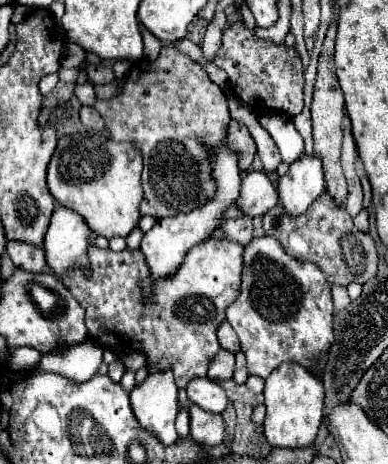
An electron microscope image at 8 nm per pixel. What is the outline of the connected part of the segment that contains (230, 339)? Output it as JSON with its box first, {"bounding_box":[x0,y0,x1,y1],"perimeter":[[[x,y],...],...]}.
{"bounding_box":[218,321,240,353],"perimeter":[[[224,321],[220,327],[218,327],[218,341],[220,341],[220,347],[230,351],[230,353],[238,353],[240,351],[240,343],[238,343],[238,337],[234,333],[234,329],[230,327],[228,321]]]}

